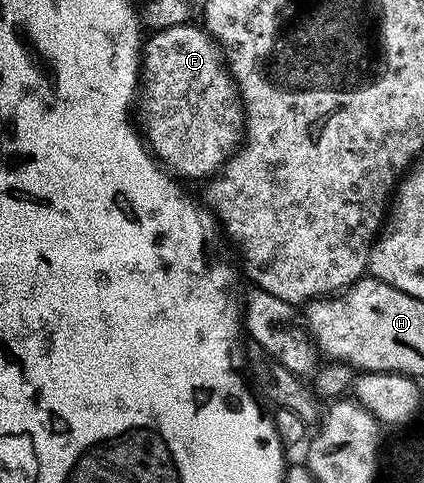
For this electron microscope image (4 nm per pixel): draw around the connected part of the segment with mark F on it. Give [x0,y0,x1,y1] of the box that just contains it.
[137,22,245,181]

